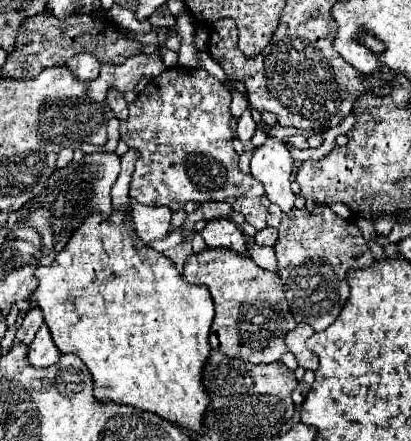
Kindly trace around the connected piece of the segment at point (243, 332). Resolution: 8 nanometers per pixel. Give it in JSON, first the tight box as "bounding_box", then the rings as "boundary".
{"bounding_box":[184,247,296,365],"boundary":[[[206,247],[200,255],[192,255],[186,261],[184,281],[190,285],[204,285],[212,295],[216,307],[216,317],[210,329],[212,349],[254,365],[278,361],[288,351],[284,337],[296,327],[296,321],[288,309],[278,273],[264,271],[252,259],[236,255],[234,251]]]}

